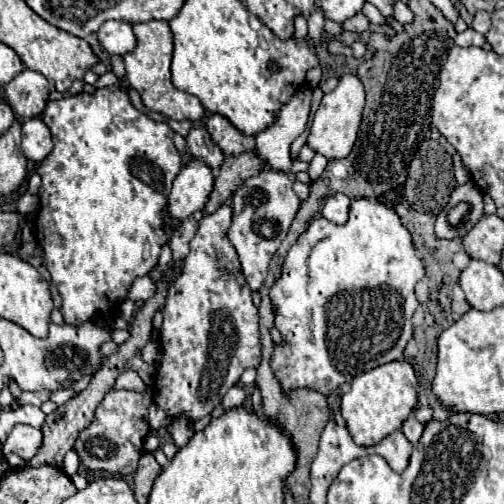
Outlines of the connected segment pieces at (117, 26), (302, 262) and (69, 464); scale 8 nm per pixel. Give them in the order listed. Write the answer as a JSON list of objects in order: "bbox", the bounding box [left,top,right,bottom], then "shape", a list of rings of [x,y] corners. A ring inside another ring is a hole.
[{"bbox":[99,22,135,56],"shape":[[[105,22],[99,32],[99,44],[109,52],[123,56],[127,52],[135,50],[135,34],[133,26],[127,22]]]},{"bbox":[271,198,425,396],"shape":[[[361,198],[353,200],[351,216],[343,226],[331,224],[325,218],[315,218],[287,252],[281,276],[271,286],[275,326],[283,336],[283,344],[273,346],[271,368],[281,382],[283,392],[289,396],[289,392],[297,388],[311,388],[329,396],[341,384],[349,384],[355,376],[381,364],[401,360],[405,344],[413,336],[411,316],[419,306],[415,284],[423,276],[425,268],[415,254],[411,234],[401,226],[393,208]],[[317,234],[327,236],[317,242],[313,240]]]},{"bbox":[65,450,79,476],"shape":[[[71,450],[67,456],[65,456],[65,474],[67,476],[75,476],[79,470],[79,456],[75,450]]]}]

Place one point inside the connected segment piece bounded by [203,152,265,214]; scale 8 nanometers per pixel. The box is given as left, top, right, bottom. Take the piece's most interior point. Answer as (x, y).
(234, 171)

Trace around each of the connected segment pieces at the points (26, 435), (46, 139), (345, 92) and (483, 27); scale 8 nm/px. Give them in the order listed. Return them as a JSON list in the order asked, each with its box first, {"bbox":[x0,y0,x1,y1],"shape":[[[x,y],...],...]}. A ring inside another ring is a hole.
[{"bbox":[5,424,43,462],"shape":[[[17,424],[5,442],[5,454],[13,452],[27,462],[37,454],[37,450],[41,448],[41,442],[43,442],[41,430],[31,428],[27,424]]]},{"bbox":[21,118,53,162],"shape":[[[29,118],[23,122],[23,142],[21,148],[27,160],[41,162],[53,148],[51,132],[41,118]]]},{"bbox":[307,74,365,160],"shape":[[[345,74],[339,80],[337,88],[333,92],[329,92],[327,96],[323,96],[321,106],[315,112],[315,118],[313,118],[313,124],[309,130],[307,146],[311,150],[315,150],[317,154],[323,154],[327,160],[345,158],[357,140],[363,106],[365,106],[365,90],[363,90],[361,80],[353,74]]]},{"bbox":[471,10,491,34],"shape":[[[479,10],[479,12],[473,16],[473,24],[471,24],[471,28],[477,30],[477,32],[481,32],[481,34],[485,34],[485,32],[491,28],[491,16],[489,16],[487,12]]]}]

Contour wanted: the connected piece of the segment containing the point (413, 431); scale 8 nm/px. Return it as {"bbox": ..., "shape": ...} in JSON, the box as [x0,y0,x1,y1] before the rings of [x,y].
{"bbox":[401,416,423,444],"shape":[[[409,416],[409,418],[403,422],[401,430],[403,430],[405,438],[407,438],[411,444],[417,444],[419,438],[421,438],[421,434],[423,434],[423,424],[417,422],[415,416]]]}

